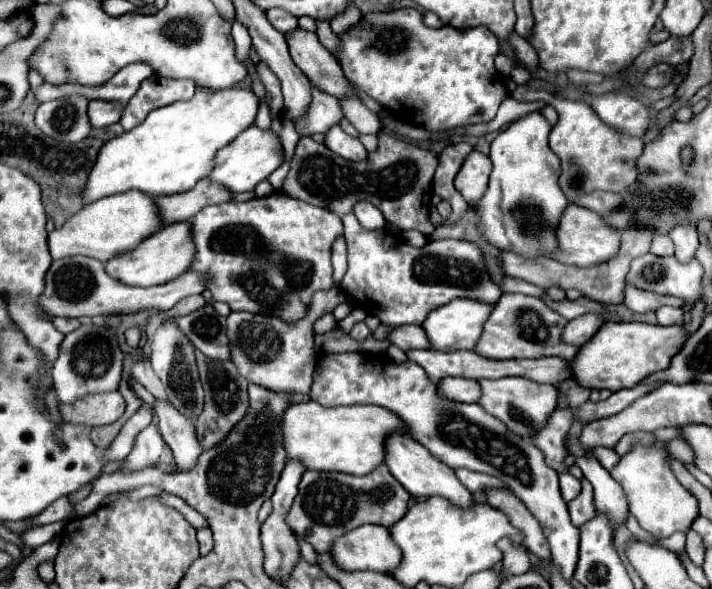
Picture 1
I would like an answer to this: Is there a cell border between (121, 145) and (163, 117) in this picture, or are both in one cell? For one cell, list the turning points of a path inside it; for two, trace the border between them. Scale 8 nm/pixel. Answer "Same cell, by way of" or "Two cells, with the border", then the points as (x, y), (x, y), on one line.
Same cell, by way of (157, 145)

